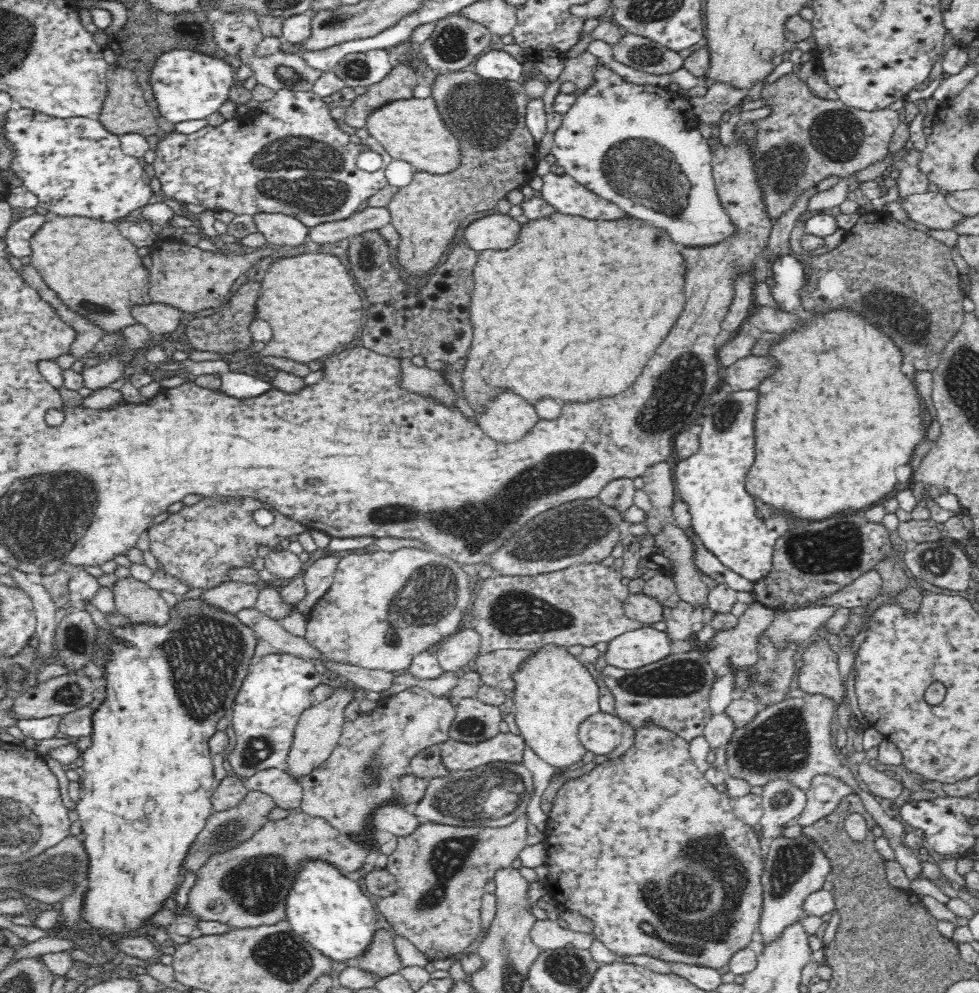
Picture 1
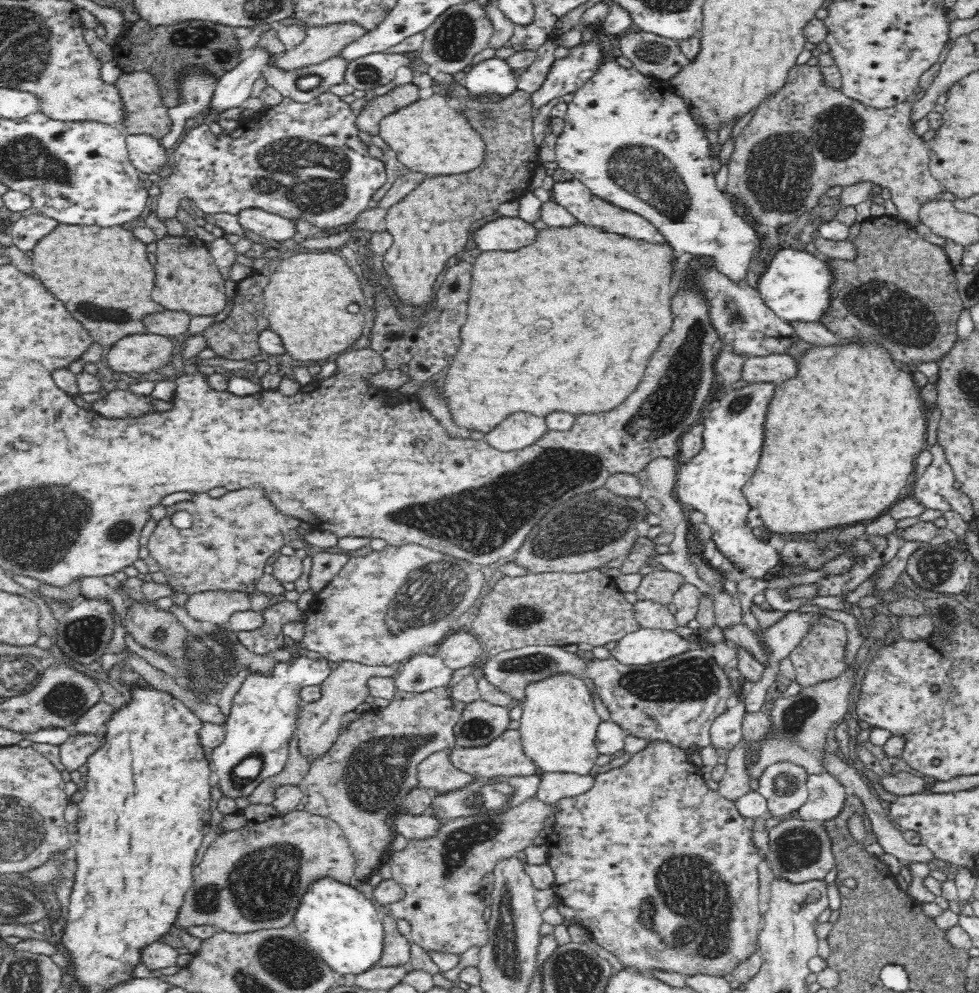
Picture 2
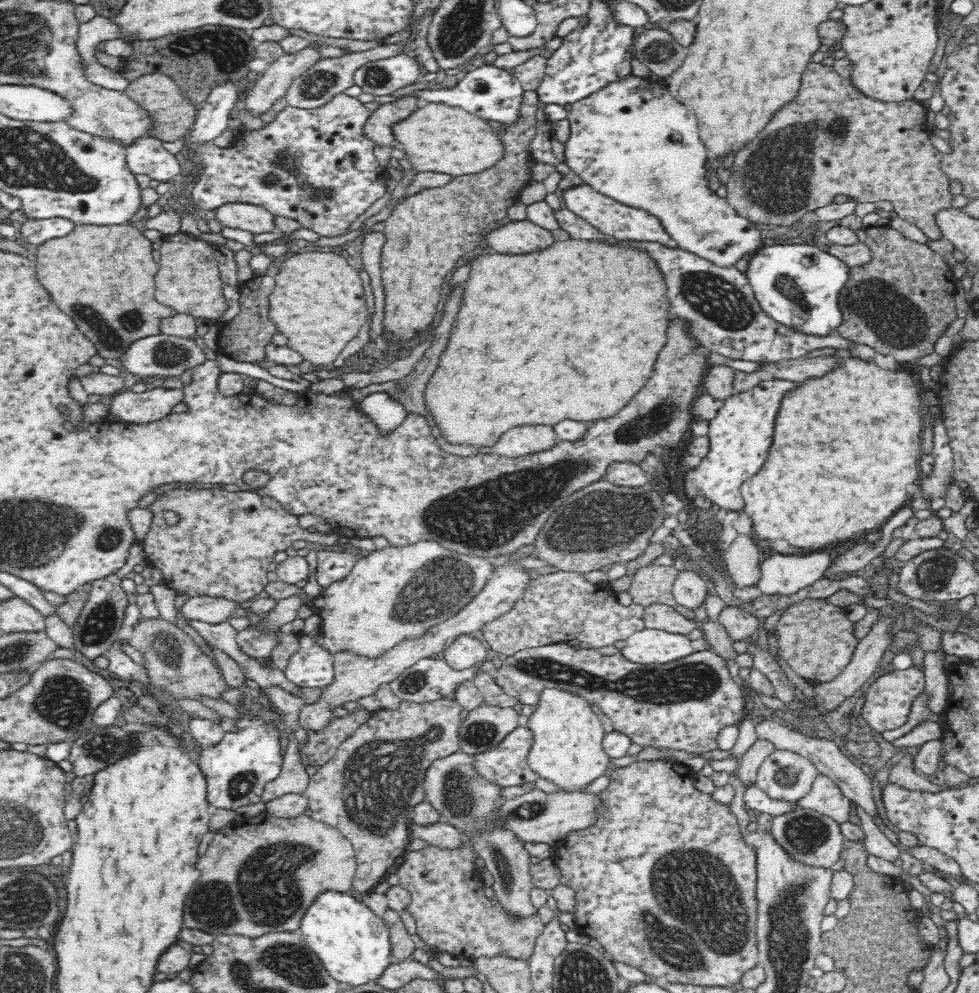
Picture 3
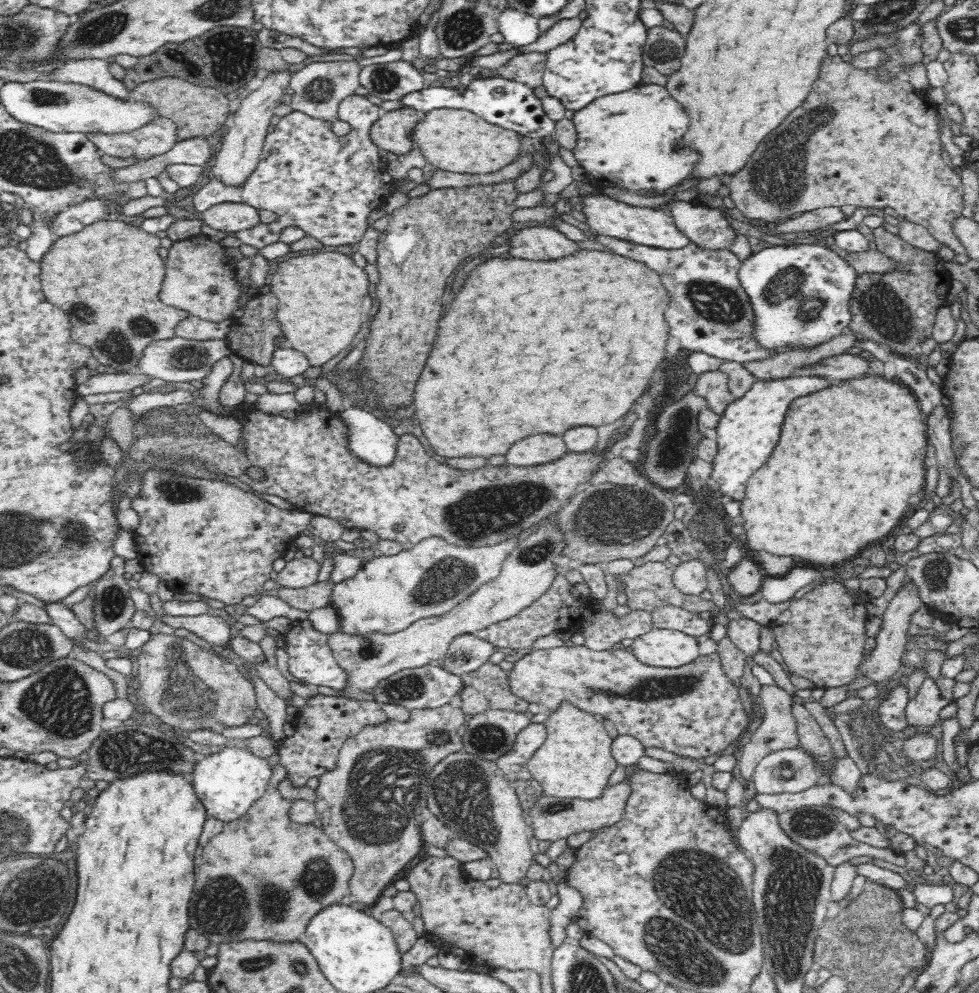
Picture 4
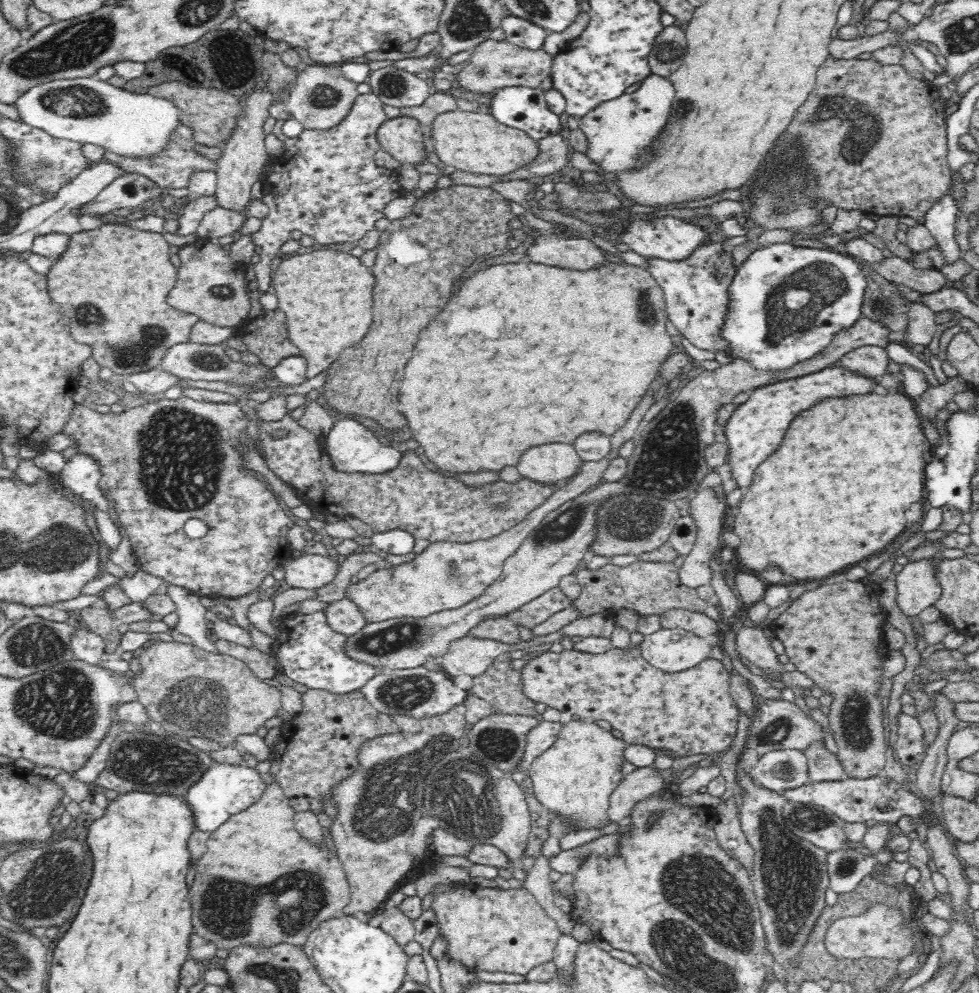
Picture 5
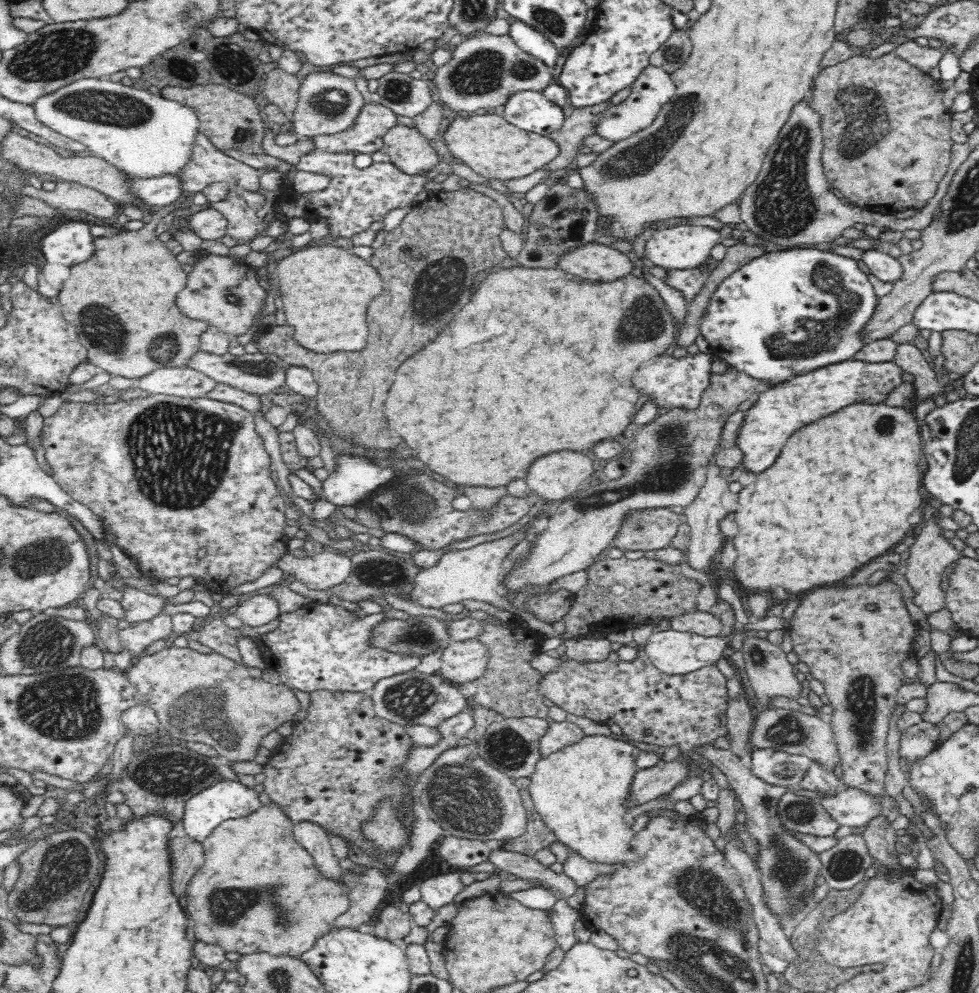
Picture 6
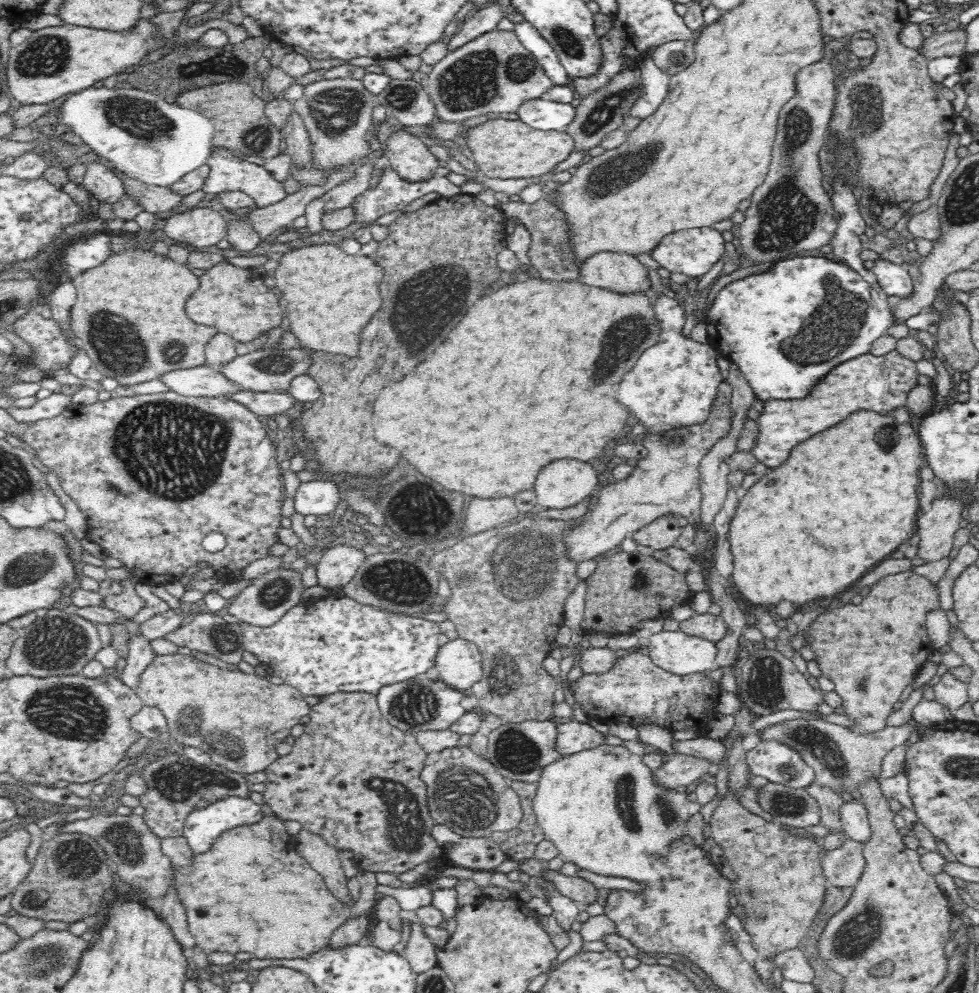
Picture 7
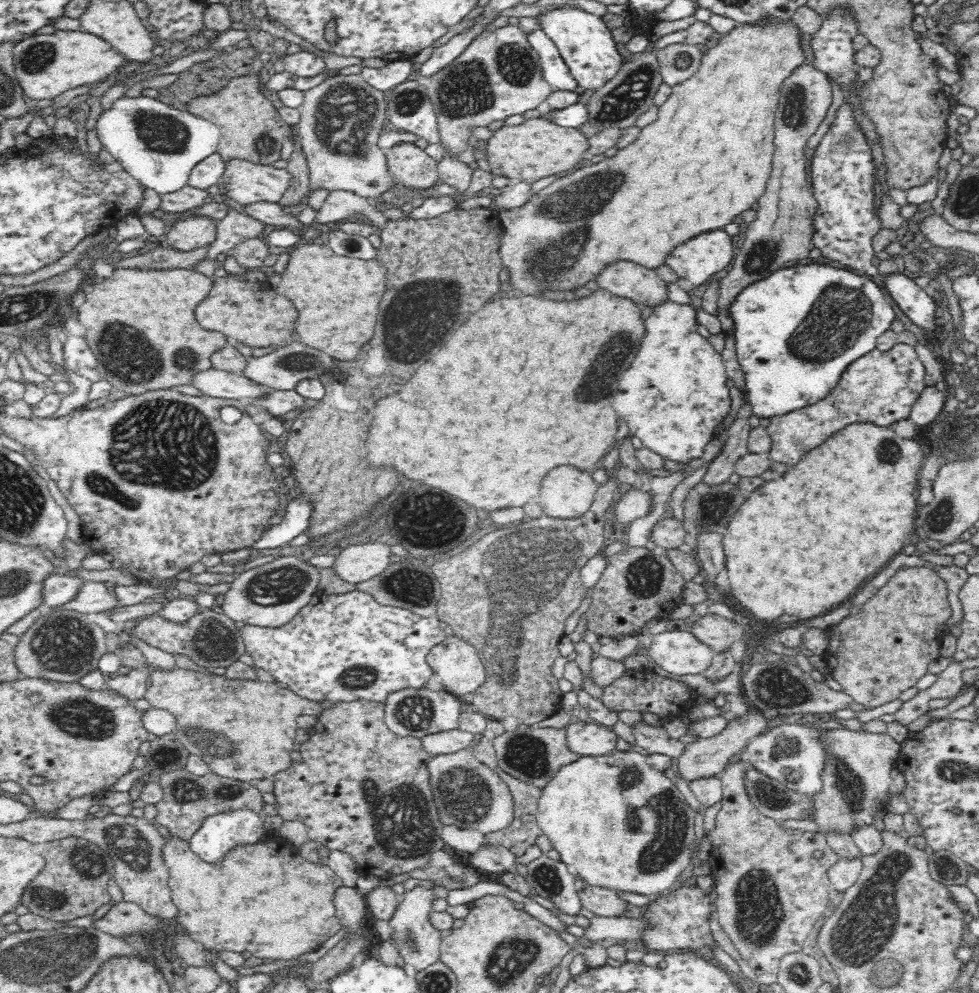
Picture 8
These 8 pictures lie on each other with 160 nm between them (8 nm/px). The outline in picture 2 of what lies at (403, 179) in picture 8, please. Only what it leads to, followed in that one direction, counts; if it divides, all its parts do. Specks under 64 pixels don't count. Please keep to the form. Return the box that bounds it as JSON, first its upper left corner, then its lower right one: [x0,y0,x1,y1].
[357,82,420,136]

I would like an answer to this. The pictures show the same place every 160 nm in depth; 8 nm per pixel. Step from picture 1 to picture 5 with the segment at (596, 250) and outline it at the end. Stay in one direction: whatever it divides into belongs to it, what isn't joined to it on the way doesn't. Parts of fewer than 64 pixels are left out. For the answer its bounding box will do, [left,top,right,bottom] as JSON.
[396,260,672,476]

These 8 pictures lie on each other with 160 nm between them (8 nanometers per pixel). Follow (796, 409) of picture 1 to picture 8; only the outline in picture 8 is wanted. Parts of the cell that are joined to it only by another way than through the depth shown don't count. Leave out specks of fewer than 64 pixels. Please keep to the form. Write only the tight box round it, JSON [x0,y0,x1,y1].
[722,424,924,623]

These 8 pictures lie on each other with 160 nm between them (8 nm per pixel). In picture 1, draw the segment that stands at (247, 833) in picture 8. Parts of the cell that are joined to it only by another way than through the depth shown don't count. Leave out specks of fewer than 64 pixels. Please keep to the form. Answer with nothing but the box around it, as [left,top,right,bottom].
[224,652,322,780]

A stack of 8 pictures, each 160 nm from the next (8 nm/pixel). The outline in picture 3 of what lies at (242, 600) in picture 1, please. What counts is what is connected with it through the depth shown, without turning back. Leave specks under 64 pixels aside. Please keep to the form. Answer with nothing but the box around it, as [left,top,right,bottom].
[179,596,239,623]

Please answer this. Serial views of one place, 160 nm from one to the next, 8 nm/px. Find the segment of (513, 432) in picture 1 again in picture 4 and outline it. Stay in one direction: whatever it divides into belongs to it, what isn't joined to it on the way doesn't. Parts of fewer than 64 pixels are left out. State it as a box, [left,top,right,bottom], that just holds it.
[505,436,569,467]

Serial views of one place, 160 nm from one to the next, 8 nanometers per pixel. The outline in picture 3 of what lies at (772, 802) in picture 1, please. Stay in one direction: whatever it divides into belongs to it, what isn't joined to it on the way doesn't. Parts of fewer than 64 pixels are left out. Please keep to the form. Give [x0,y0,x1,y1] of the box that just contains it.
[755,749,818,801]

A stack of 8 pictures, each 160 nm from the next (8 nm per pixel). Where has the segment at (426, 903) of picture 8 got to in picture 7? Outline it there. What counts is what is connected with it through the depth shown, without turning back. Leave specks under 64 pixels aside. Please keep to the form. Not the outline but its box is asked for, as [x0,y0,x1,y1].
[402,922,438,975]

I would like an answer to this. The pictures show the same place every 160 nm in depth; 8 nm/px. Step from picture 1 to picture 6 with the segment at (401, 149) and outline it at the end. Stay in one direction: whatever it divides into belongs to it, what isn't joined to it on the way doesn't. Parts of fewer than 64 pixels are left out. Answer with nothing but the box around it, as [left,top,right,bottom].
[443,112,560,181]

